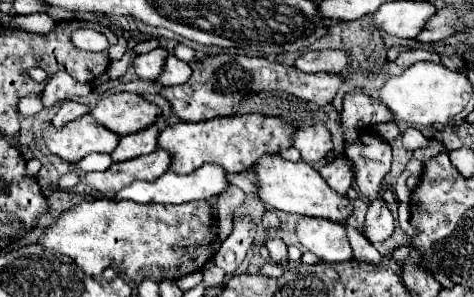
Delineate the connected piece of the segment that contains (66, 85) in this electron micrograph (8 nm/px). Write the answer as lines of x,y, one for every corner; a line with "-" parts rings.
56,73
44,93
42,93
42,105
52,107
64,99
74,99
74,97
84,97
90,93
90,85
88,83
78,83
76,79
70,79
68,73

